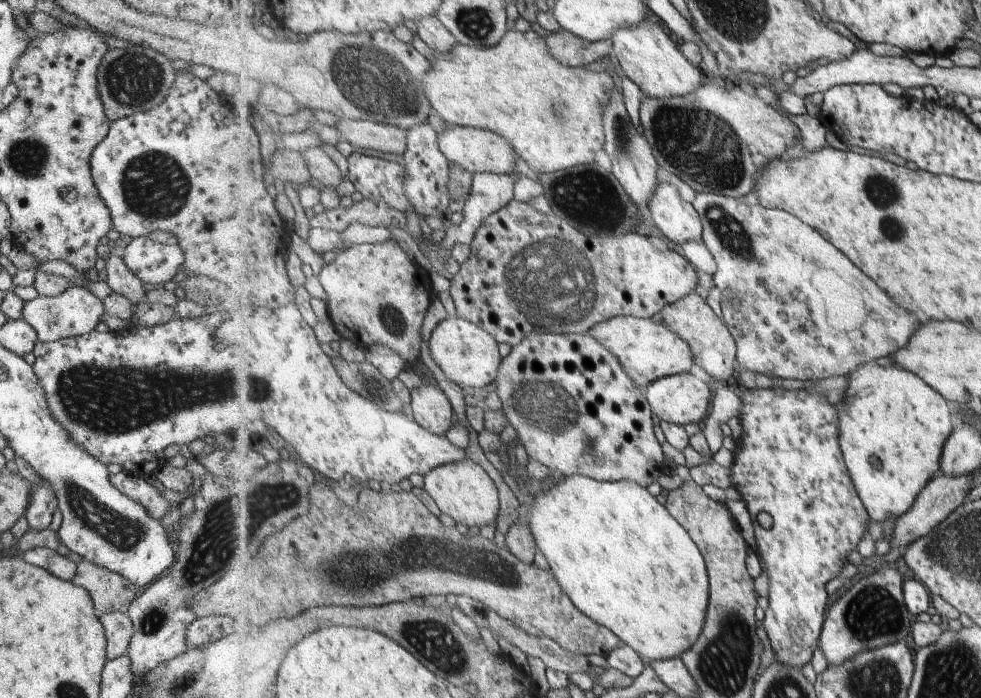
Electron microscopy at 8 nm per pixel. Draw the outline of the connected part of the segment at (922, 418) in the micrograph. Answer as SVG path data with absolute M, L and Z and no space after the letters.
M873 361L865 363L848 376L847 384L844 401L836 407L840 445L857 492L873 521L904 516L933 476L939 473L944 446L955 428L954 406L921 376L897 365L885 367Z

